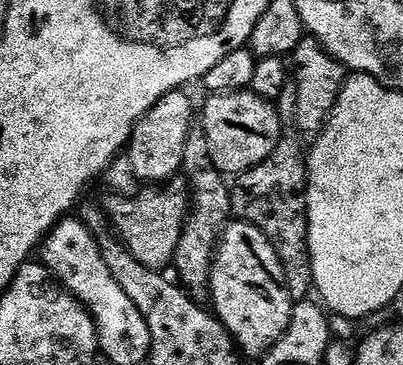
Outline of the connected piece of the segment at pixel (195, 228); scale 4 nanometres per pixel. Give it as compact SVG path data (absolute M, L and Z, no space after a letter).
M195 128L190 132L183 160L183 177L191 195L191 209L177 249L175 278L194 299L205 300L211 294L209 281L213 276L213 258L217 255L217 244L221 241L225 227L234 217L229 195L231 186L226 175L222 174L219 168L215 168L215 160L211 160L211 148L207 144L204 130Z

